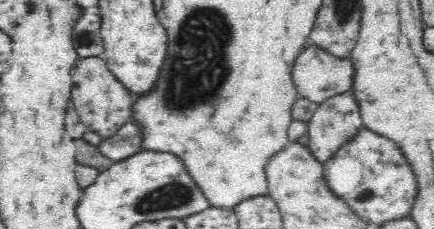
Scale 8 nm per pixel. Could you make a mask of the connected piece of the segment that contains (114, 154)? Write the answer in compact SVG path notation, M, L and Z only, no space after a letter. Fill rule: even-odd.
M135 119L118 127L113 135L104 138L95 149L95 152L105 155L115 162L121 162L128 156L141 152L141 127Z

